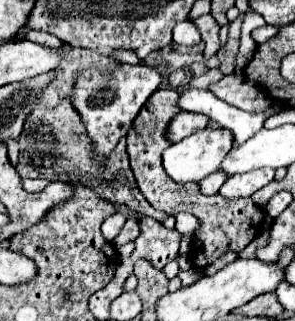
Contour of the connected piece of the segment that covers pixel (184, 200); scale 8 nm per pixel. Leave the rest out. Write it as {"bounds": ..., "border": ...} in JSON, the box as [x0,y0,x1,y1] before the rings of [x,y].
{"bounds":[126,89,264,269],"border":[[[158,89],[154,93],[154,97],[150,97],[150,101],[146,101],[146,105],[138,113],[138,117],[126,137],[128,157],[130,157],[130,167],[134,171],[138,189],[142,191],[142,195],[150,201],[150,205],[154,209],[172,213],[172,215],[180,213],[180,211],[188,211],[194,217],[198,217],[200,227],[194,233],[190,257],[192,257],[192,265],[196,269],[204,269],[226,251],[236,251],[236,253],[242,251],[260,233],[260,225],[262,225],[264,217],[258,211],[258,207],[252,203],[252,199],[228,201],[222,195],[204,197],[198,189],[198,183],[178,185],[178,183],[170,181],[170,177],[166,175],[166,171],[162,167],[160,155],[162,155],[162,149],[166,149],[170,145],[170,141],[166,141],[166,127],[168,127],[170,119],[180,111],[176,107],[176,101],[178,101],[176,89]]]}

